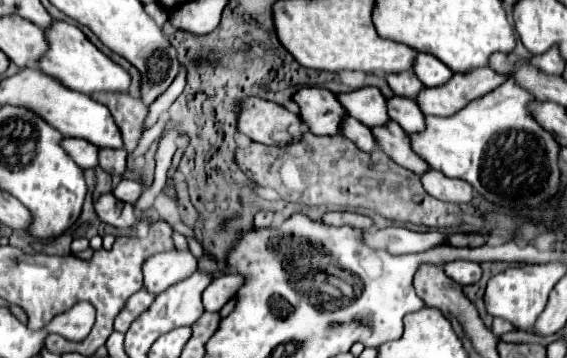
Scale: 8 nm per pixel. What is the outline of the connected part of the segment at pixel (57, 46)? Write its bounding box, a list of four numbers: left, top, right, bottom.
[39,21,131,95]

